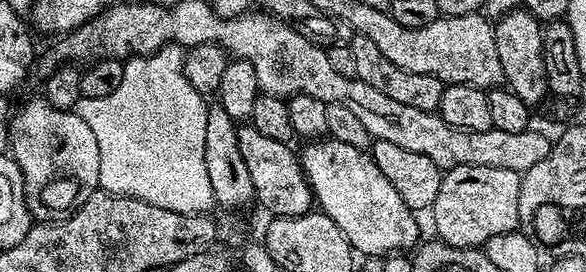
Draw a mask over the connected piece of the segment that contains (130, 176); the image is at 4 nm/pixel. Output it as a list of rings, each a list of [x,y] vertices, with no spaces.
[[[176,44],[165,45],[164,48],[157,49],[155,53],[131,56],[124,64],[124,79],[120,79],[120,87],[116,87],[116,91],[112,91],[112,95],[104,95],[104,99],[79,101],[76,111],[80,115],[80,119],[84,119],[84,123],[88,123],[88,127],[92,127],[92,135],[96,135],[96,147],[100,147],[100,179],[98,183],[105,192],[115,193],[121,197],[140,199],[144,203],[152,203],[152,207],[164,207],[168,211],[206,215],[211,212],[210,208],[215,208],[216,205],[212,183],[208,179],[208,166],[204,164],[204,123],[206,122],[208,102],[203,94],[196,91],[196,87],[192,87],[192,83],[188,83],[182,70],[183,56],[183,46]]]

